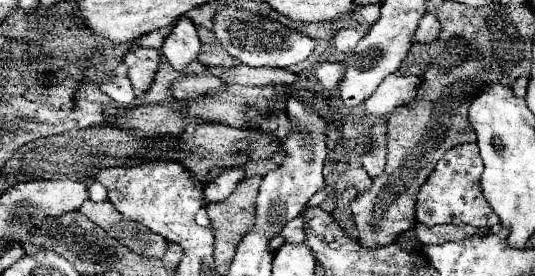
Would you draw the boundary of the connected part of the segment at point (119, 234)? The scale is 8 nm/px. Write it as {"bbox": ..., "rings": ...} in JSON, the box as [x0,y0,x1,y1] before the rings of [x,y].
{"bbox":[77,199,167,257],"rings":[[[87,199],[77,211],[89,217],[95,225],[105,229],[111,237],[115,237],[135,253],[141,253],[147,257],[161,257],[167,251],[167,241],[161,235],[151,233],[143,225],[123,217],[119,211],[115,211],[115,207],[109,201],[95,203]]]}

